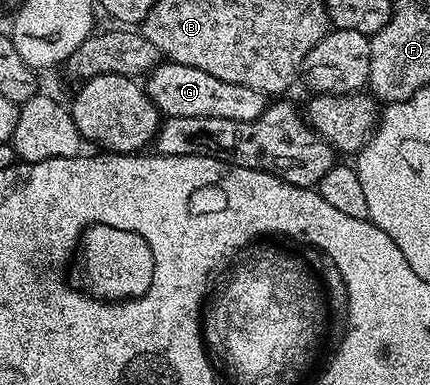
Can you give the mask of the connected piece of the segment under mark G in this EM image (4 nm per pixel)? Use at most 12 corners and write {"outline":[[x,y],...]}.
{"outline":[[163,61],[144,79],[166,117],[253,121],[268,96]]}

